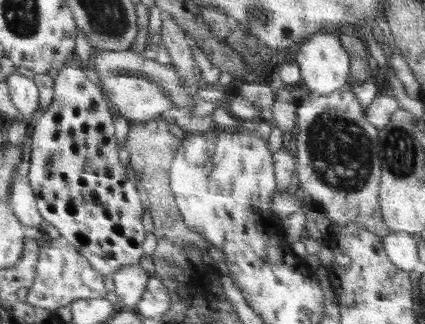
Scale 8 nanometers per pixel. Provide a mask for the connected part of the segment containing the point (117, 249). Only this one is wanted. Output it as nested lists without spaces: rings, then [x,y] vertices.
[[[74,55],[68,65],[59,71],[55,82],[54,104],[38,118],[33,133],[31,172],[28,177],[45,221],[54,225],[62,236],[78,247],[95,270],[113,275],[122,266],[138,265],[144,257],[142,243],[146,229],[142,227],[143,199],[138,197],[140,191],[136,191],[136,187],[128,181],[126,167],[118,163],[112,113],[108,111],[108,103],[104,101],[100,89],[86,77],[78,55]]]

